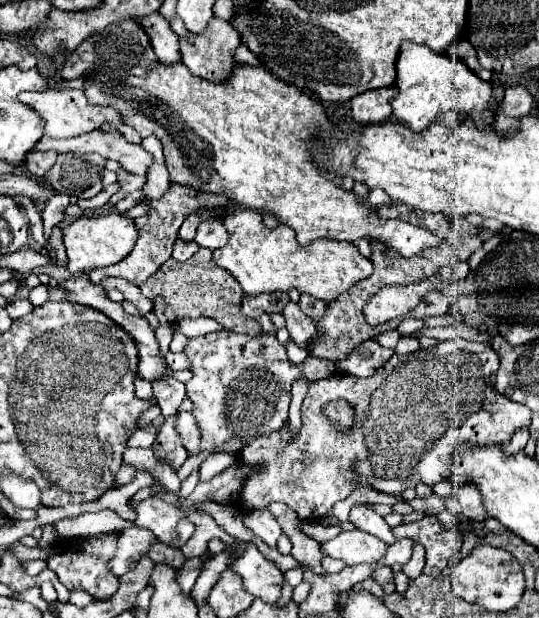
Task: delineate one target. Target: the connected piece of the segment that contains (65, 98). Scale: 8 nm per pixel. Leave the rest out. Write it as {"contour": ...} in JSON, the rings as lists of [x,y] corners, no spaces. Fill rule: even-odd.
{"contour":[[[49,87],[45,91],[33,93],[33,91],[25,91],[19,93],[19,101],[29,105],[33,111],[37,111],[43,119],[43,127],[45,127],[45,135],[49,137],[77,137],[81,133],[89,133],[93,129],[99,129],[103,123],[111,123],[111,125],[121,125],[121,117],[117,117],[115,109],[103,107],[103,105],[91,105],[85,97],[85,93],[81,89],[55,89]]]}

